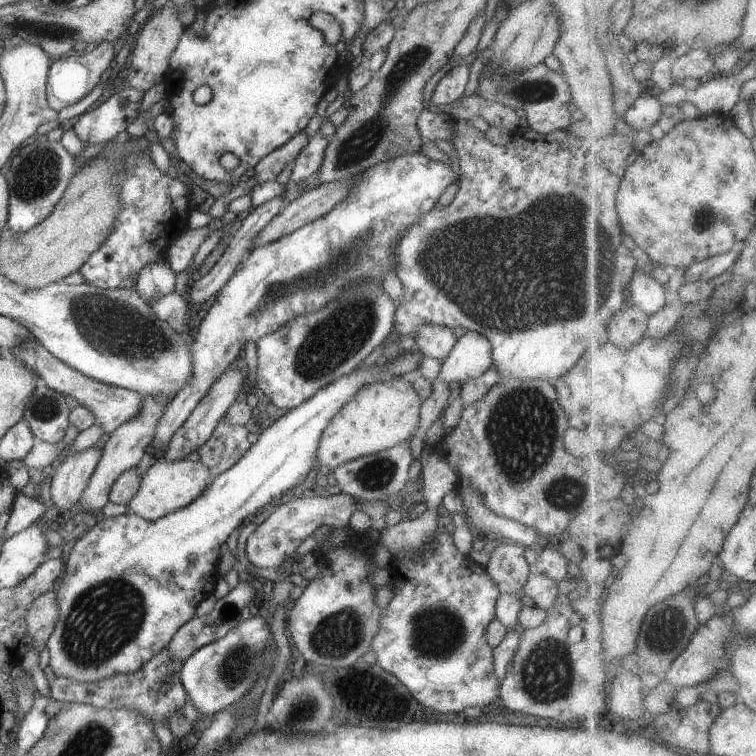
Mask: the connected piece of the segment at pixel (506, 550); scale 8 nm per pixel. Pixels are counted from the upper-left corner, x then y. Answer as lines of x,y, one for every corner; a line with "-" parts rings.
518,543
501,544
489,555
485,569
501,594
520,592
533,571
524,557
524,551
525,547

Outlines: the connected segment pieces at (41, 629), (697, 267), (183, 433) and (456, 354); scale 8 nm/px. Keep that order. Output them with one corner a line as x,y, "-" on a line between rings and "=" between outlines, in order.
46,591
32,603
27,614
28,632
33,638
33,650
41,652
59,619
57,594
=
739,248
732,252
724,253
692,265
685,272
684,284
692,281
709,281
712,280
712,278
722,276
724,272
728,272
728,270
734,268
741,256
741,252
742,248
=
233,365
232,368
224,371
224,374
216,379
216,382
210,387
204,398
200,400
192,414
184,421
184,424
172,435
161,459
168,462
179,461
185,459
190,452
198,450
212,436
216,425
228,412
232,403
236,401
236,396
240,390
245,390
242,387
242,380
242,374
237,366
=
468,331
457,338
441,366
438,377
450,384
464,384
479,377
493,366
490,341
484,335

